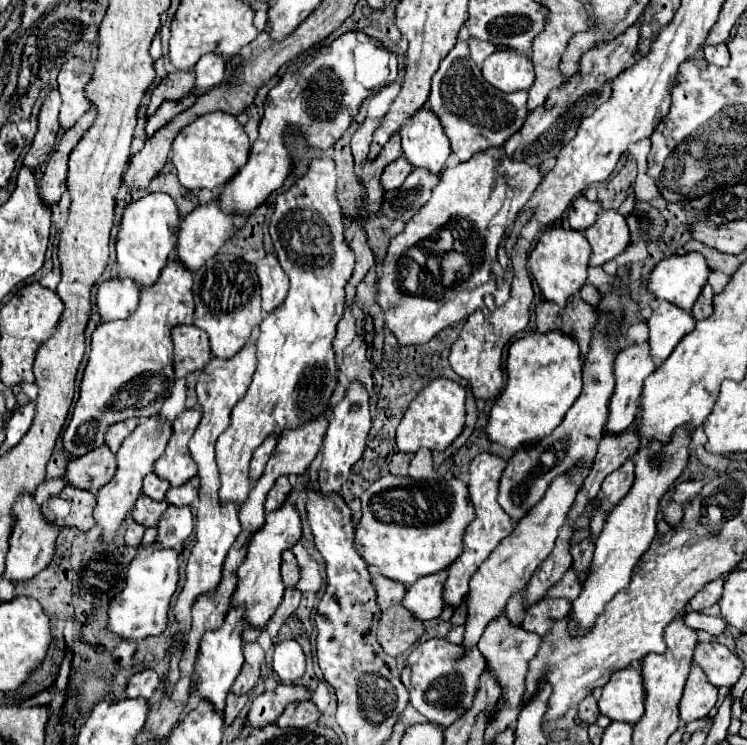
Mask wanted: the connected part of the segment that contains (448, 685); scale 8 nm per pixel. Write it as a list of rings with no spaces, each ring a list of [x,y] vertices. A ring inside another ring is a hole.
[[[430,639],[410,653],[400,675],[410,693],[410,705],[428,721],[444,723],[444,727],[454,723],[454,719],[458,719],[458,715],[470,705],[474,687],[478,687],[478,675],[486,667],[486,659],[478,649],[466,651],[462,659],[458,659],[458,655],[462,655],[460,645],[452,645],[444,639]],[[462,699],[466,699],[466,703],[462,703]]]

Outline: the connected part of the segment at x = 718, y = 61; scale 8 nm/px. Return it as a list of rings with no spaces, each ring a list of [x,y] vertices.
[[[720,43],[720,45],[708,45],[702,49],[704,53],[704,59],[712,65],[718,65],[718,67],[726,67],[728,61],[730,61],[730,53],[728,53],[728,47],[726,43]]]

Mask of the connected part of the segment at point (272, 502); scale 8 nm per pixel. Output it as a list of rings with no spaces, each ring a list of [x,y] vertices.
[[[288,477],[278,479],[278,483],[274,483],[274,487],[270,489],[270,493],[268,493],[268,497],[266,497],[266,511],[270,513],[270,511],[280,509],[280,507],[286,503],[290,491],[292,491],[292,487],[290,487]]]

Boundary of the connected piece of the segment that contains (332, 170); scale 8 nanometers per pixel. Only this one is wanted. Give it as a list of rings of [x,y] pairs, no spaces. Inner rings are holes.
[[[312,159],[306,173],[296,179],[296,183],[276,197],[274,213],[270,219],[270,237],[284,273],[290,279],[290,291],[282,305],[278,305],[270,315],[266,315],[258,327],[256,337],[256,371],[252,385],[246,395],[232,411],[230,427],[220,435],[216,443],[216,463],[220,471],[220,499],[244,503],[250,491],[248,465],[256,447],[270,435],[279,437],[285,429],[296,429],[304,423],[318,419],[330,405],[330,397],[336,389],[336,361],[334,361],[334,337],[336,323],[344,315],[346,299],[344,287],[354,269],[354,253],[350,251],[344,237],[344,217],[336,199],[336,167],[334,161]]]

